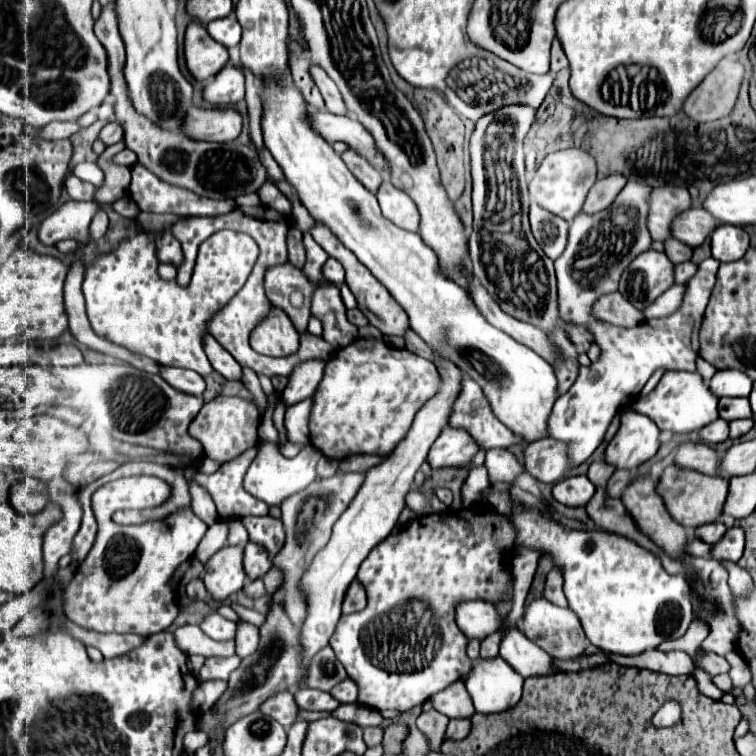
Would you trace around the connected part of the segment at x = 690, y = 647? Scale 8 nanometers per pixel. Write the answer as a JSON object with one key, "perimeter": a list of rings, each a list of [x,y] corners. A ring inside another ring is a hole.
{"perimeter":[[[693,619],[690,627],[682,638],[677,640],[666,640],[660,646],[657,646],[657,650],[681,650],[693,657],[697,648],[699,648],[701,642],[705,640],[709,632],[710,628],[706,624]]]}

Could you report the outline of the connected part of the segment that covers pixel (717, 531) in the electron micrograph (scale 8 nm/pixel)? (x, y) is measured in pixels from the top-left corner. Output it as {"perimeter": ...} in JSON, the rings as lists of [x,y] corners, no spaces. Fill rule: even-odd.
{"perimeter":[[[715,520],[715,522],[707,524],[707,526],[697,526],[695,532],[693,532],[693,536],[699,538],[699,540],[703,540],[703,542],[707,542],[707,544],[715,544],[715,542],[721,540],[721,536],[725,534],[725,530],[727,530],[727,526],[721,520]]]}

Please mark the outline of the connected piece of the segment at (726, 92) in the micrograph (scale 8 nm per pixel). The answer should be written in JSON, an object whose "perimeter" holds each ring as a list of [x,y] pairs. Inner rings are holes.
{"perimeter":[[[723,58],[719,66],[689,94],[683,102],[683,110],[697,122],[713,122],[727,116],[735,106],[741,78],[743,66],[733,58]]]}

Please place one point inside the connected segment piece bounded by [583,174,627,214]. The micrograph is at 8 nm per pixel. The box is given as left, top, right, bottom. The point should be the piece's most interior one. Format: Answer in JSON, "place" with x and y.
{"place":[604,191]}

